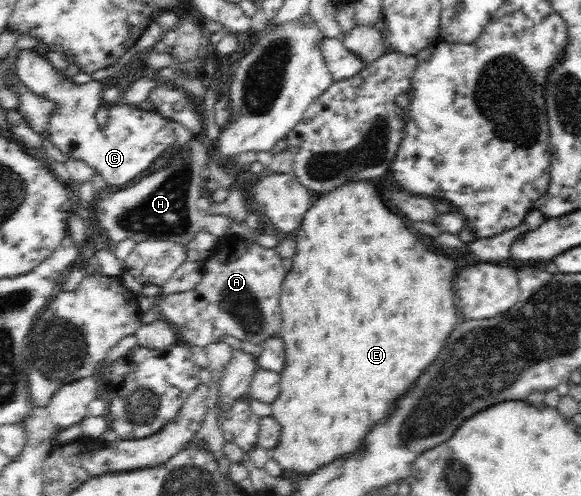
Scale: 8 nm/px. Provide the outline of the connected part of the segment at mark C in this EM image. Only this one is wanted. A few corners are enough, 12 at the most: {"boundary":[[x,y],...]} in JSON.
{"boundary":[[31,49],[16,76],[54,105],[50,140],[107,185],[141,177],[177,137],[169,118],[79,85]]}

